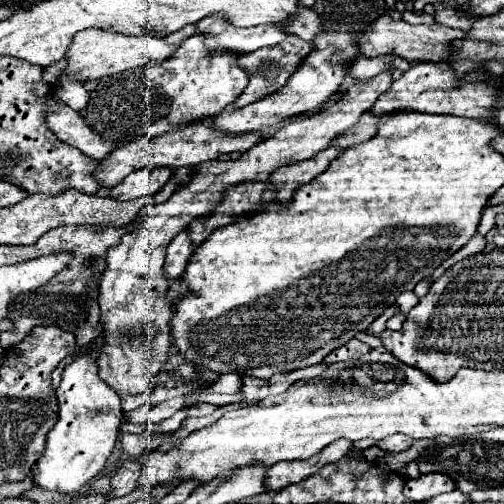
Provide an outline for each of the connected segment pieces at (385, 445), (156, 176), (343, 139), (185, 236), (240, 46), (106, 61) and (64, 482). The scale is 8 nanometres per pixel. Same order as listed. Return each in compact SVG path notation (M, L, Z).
M393 434L389 438L383 438L377 442L379 448L383 448L385 452L403 452L409 448L409 436L405 434Z
M165 166L153 170L137 170L111 190L111 198L135 200L139 196L153 196L163 188L171 174L173 170L165 170Z
M365 112L361 114L359 122L349 128L347 132L339 134L335 140L333 140L333 146L341 146L341 148L351 148L355 144L361 144L361 142L367 142L375 136L375 126L377 122L381 120L381 116L373 114L373 112Z
M181 230L177 238L167 248L167 260L165 260L165 274L167 278L179 278L187 266L189 256L193 254L193 240L189 238L189 230Z
M219 14L207 16L197 22L199 32L207 34L205 46L209 50L231 50L239 54L253 52L263 46L273 46L289 38L281 26L251 26L239 28L231 22L225 22Z
M83 30L77 32L73 36L73 44L67 52L67 68L65 72L79 80L93 80L93 78L103 78L103 76L111 76L117 72L123 72L127 68L137 68L137 66L145 66L145 64L161 64L165 62L165 58L169 58L169 54L177 52L179 46L169 44L165 38L159 36L149 36L149 34L141 34L141 36L131 36L131 34L111 34L109 30Z
M91 348L87 354L79 354L61 374L57 388L59 420L49 430L49 442L45 444L43 456L33 466L33 482L37 488L53 490L59 494L81 494L95 476L99 476L115 448L119 424L123 418L121 400L101 378L97 378L97 350Z

